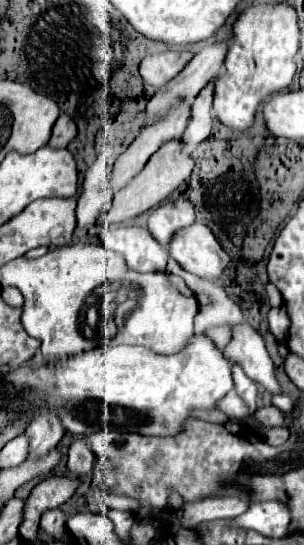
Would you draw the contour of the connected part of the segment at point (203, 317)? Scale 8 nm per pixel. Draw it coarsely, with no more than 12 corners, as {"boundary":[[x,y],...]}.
{"boundary":[[174,259],[168,269],[192,291],[206,291],[210,305],[196,315],[196,333],[214,325],[248,323],[240,307],[216,283],[196,279]]}

